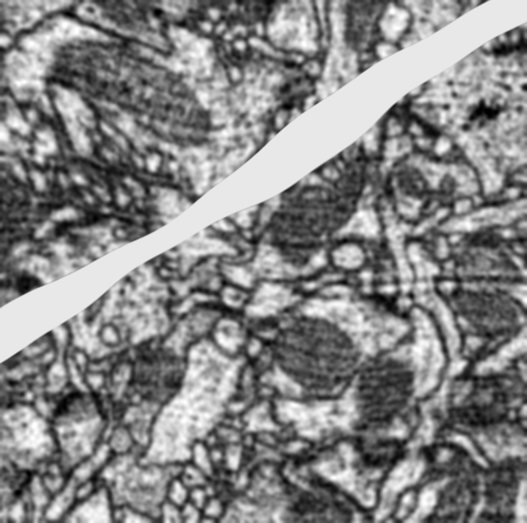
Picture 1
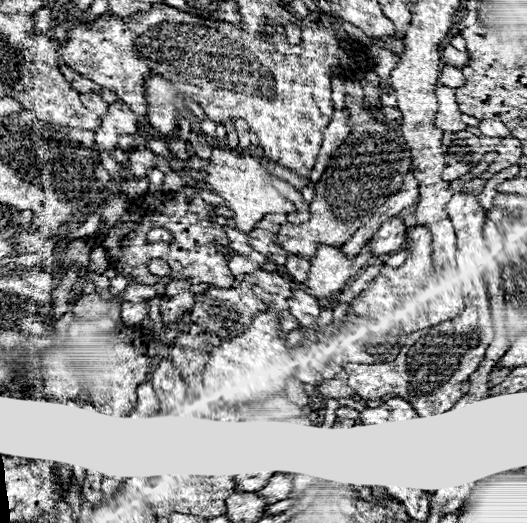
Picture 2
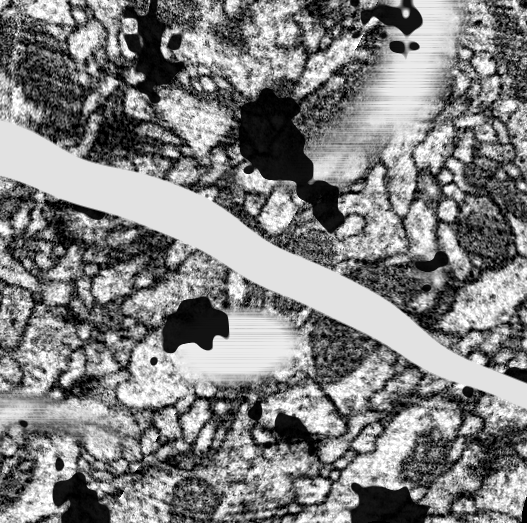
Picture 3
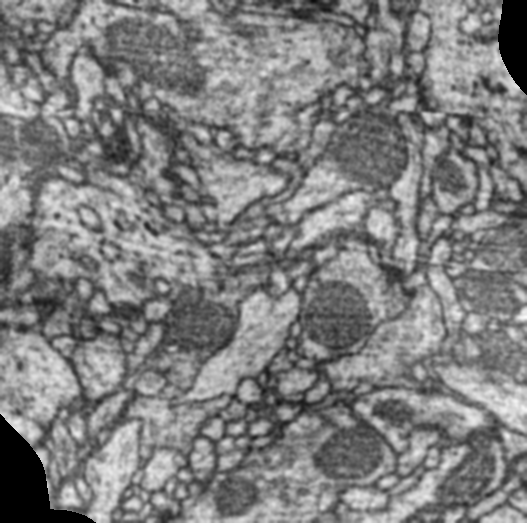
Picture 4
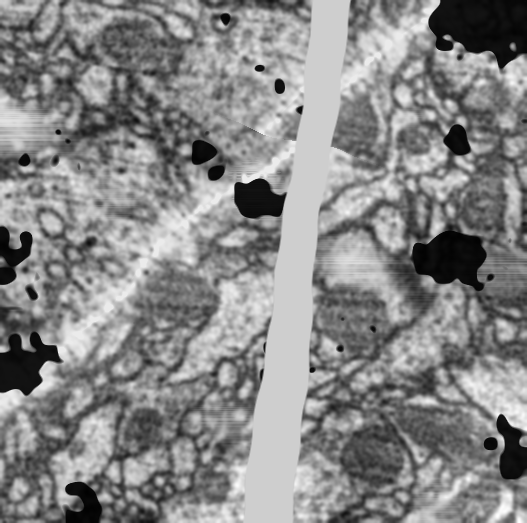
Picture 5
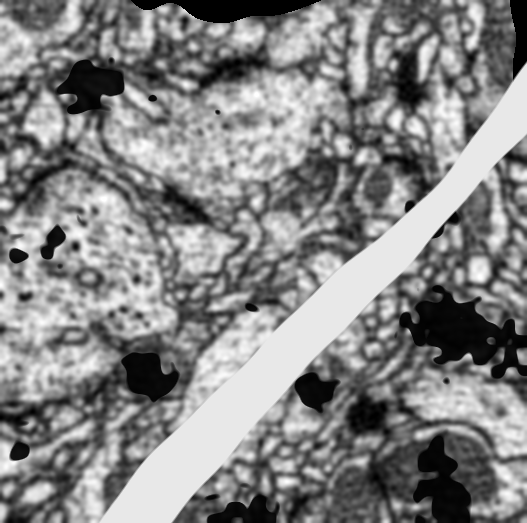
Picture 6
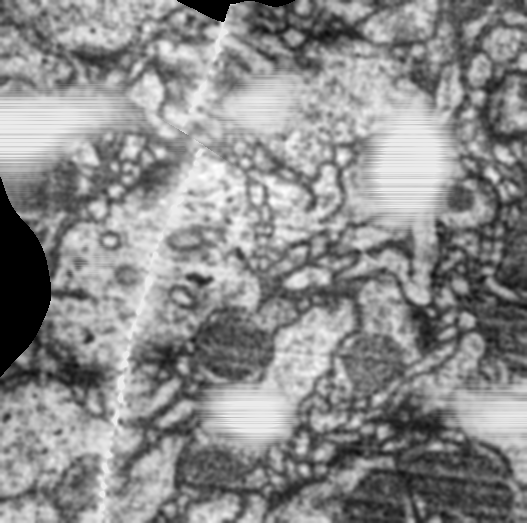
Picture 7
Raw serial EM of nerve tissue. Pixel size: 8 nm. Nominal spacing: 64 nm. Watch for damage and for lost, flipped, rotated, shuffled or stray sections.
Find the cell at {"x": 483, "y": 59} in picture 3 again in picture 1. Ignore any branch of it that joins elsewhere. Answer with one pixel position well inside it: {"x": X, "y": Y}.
{"x": 443, "y": 146}

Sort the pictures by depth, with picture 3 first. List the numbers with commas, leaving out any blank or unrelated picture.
3, 2, 1, 4, 5, 7, 6

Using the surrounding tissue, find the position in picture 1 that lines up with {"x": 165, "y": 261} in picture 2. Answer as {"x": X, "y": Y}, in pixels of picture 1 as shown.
{"x": 112, "y": 325}

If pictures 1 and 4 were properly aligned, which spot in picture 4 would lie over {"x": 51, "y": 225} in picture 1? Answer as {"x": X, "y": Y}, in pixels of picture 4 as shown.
{"x": 84, "y": 177}

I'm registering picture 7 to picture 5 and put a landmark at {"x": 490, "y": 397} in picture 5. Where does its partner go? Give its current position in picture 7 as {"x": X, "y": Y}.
{"x": 501, "y": 446}

